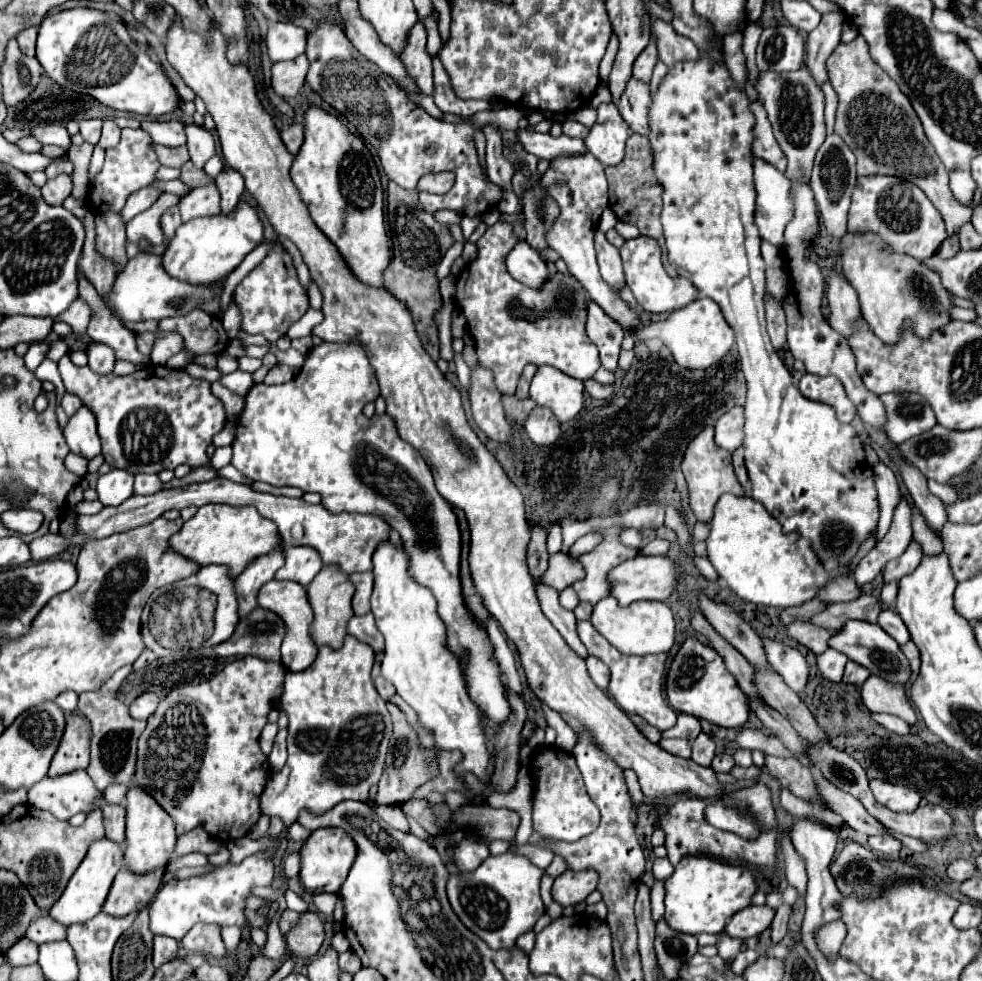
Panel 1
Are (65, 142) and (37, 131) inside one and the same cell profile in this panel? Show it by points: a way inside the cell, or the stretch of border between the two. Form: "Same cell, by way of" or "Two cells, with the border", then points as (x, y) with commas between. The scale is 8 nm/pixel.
Same cell, by way of (51, 135)

